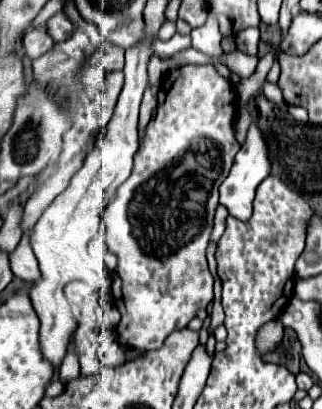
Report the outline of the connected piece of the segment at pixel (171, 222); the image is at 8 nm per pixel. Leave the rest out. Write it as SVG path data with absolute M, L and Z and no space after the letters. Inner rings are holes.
M184 65L184 67L178 67L174 71L174 75L176 75L176 79L170 85L168 93L166 93L166 87L164 87L164 99L158 99L158 115L156 115L156 119L150 121L148 127L146 127L146 137L142 141L140 151L134 157L132 175L124 181L124 185L116 193L116 199L104 209L104 215L102 215L102 221L104 221L104 227L106 227L104 229L104 243L118 257L116 281L114 281L114 285L120 287L120 289L116 289L114 295L116 295L116 303L118 303L120 313L122 313L122 321L120 321L120 325L116 329L116 333L120 335L118 341L124 347L134 347L134 349L144 349L144 351L160 349L164 345L166 337L172 331L184 329L188 325L188 321L192 317L196 317L196 311L206 309L214 299L214 291L212 291L214 277L212 277L212 273L208 269L208 263L206 263L206 247L208 247L208 241L210 241L212 223L214 223L214 211L216 211L216 205L218 205L218 185L226 179L226 175L228 175L228 171L232 167L234 155L240 149L240 143L236 141L236 137L232 133L232 123L234 123L234 113L236 113L236 91L234 91L234 87L214 67L206 67L206 65Z

